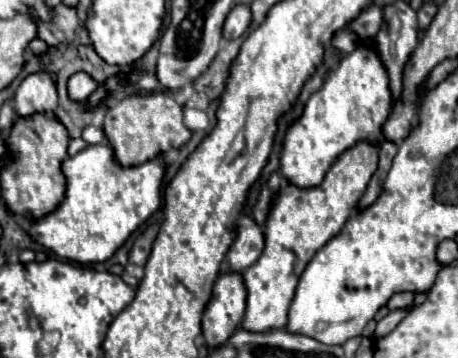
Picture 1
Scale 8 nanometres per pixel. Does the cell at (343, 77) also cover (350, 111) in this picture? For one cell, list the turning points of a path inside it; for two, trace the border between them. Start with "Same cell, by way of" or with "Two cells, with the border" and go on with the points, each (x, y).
Same cell, by way of (340, 98), (352, 109)

